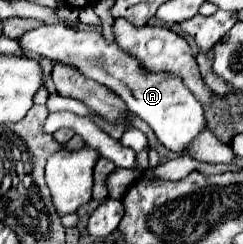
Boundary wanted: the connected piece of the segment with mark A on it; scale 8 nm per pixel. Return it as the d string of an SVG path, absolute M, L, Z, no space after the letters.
M47 24L27 32L19 44L25 52L45 56L51 62L75 66L83 76L107 86L137 118L145 120L153 128L159 142L173 154L179 154L205 126L201 102L175 74L145 70L135 56L121 50L115 42L107 42L97 28L65 28L61 24Z

